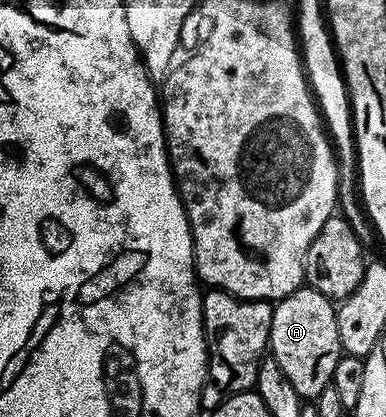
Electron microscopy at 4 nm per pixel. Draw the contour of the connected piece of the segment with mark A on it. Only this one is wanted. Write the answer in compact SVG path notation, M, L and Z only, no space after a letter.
M302 284L295 292L280 299L273 306L269 350L272 361L283 368L297 395L303 400L316 400L332 383L335 364L339 364L341 341L337 327L337 306L314 286Z

